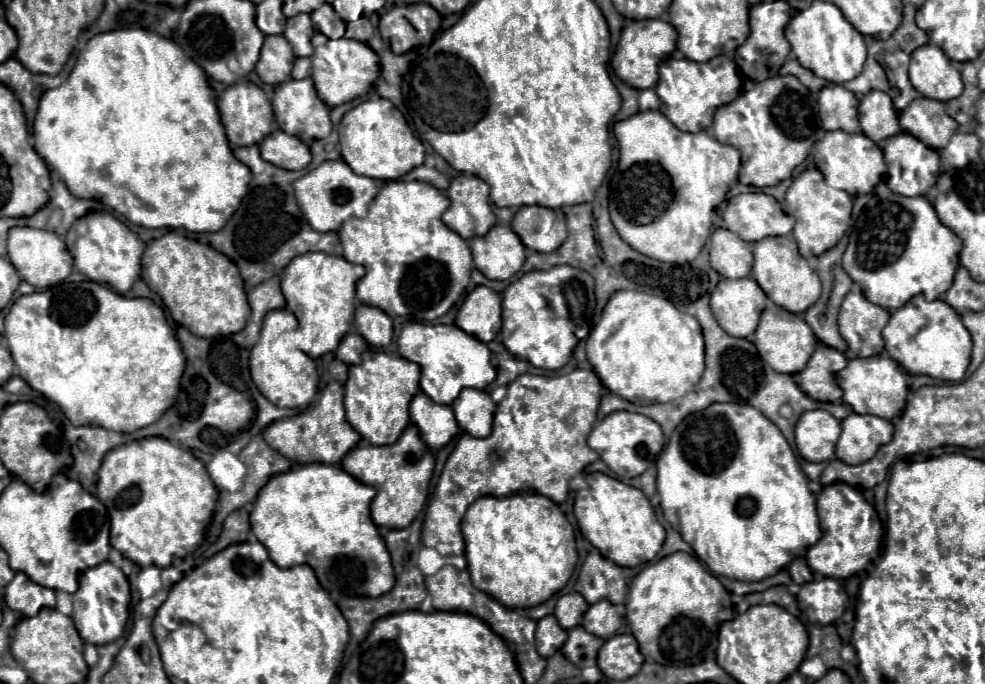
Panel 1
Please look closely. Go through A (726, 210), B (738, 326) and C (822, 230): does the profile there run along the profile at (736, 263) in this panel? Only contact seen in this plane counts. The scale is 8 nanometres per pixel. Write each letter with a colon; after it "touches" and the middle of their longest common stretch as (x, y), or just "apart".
A: touches (734, 234)
B: touches (735, 278)
C: apart

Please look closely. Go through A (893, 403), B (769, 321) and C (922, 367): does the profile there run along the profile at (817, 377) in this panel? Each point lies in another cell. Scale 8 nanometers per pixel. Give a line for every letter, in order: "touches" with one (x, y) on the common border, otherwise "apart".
A: touches (837, 382)
B: touches (808, 359)
C: apart

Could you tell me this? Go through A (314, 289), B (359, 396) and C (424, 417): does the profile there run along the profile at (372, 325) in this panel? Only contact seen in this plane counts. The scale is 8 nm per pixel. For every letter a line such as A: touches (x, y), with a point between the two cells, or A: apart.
A: touches (353, 319)
B: touches (376, 348)
C: apart

